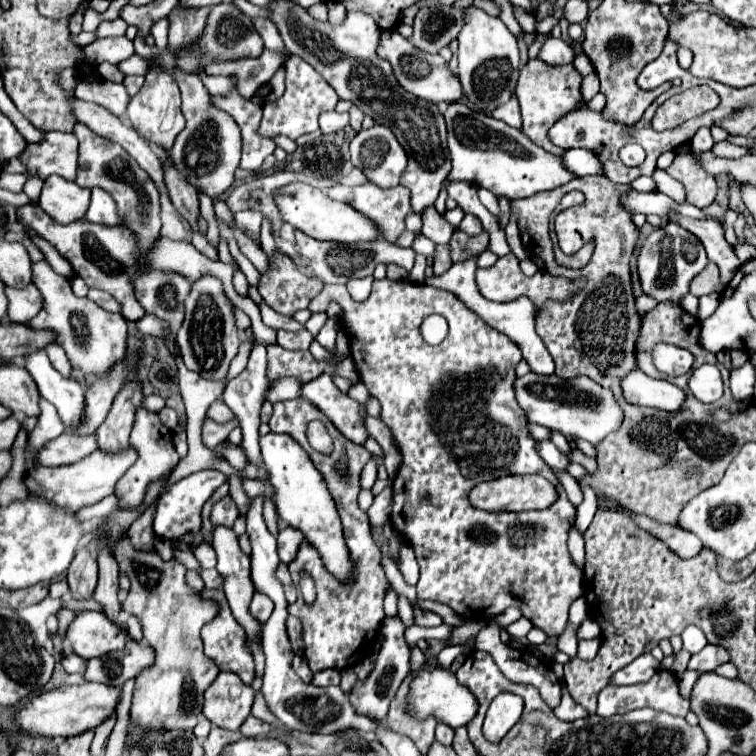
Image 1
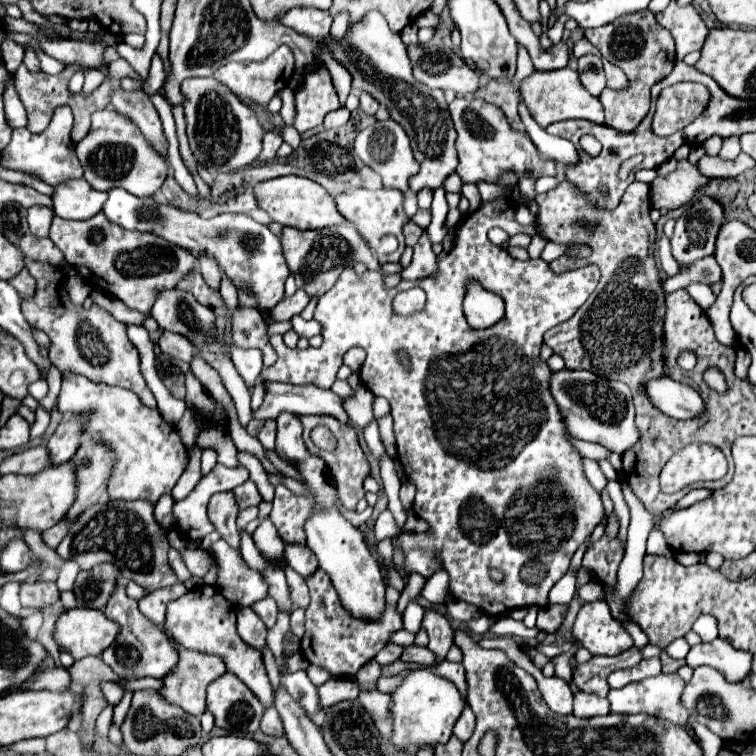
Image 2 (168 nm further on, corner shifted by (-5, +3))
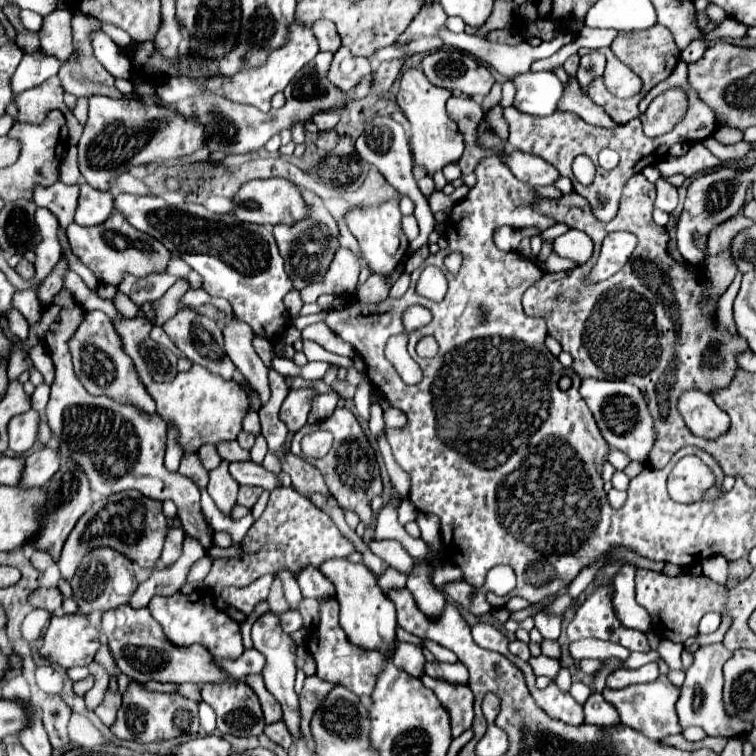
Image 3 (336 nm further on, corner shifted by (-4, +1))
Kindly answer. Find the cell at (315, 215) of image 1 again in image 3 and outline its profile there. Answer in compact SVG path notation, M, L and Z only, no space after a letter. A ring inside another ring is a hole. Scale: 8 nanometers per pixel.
M270 178L270 180L250 180L246 182L238 194L234 196L234 214L244 220L244 222L252 222L252 224L286 224L292 226L304 218L308 218L310 206L304 202L302 192L296 184L282 180L282 178Z

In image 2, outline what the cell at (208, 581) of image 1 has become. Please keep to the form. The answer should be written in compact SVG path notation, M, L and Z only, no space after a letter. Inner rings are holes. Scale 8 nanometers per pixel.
M183 548L179 554L181 554L185 566L189 568L189 572L191 572L193 576L203 578L203 576L209 572L209 568L211 568L211 558L209 558L209 554L207 554L205 550L201 550L201 548L195 548L195 550Z

